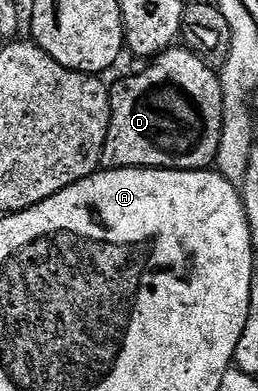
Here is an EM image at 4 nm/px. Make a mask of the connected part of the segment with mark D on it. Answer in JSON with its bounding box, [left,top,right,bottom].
[101,47,223,169]

